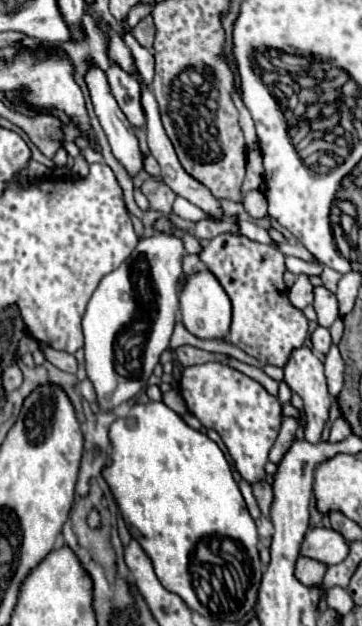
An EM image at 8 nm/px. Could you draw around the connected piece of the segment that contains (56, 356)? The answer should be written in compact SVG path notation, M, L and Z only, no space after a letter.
M39 342L39 350L45 354L45 358L53 364L53 366L57 366L59 370L65 370L65 372L71 372L71 374L75 374L77 372L77 360L75 360L75 356L73 354L69 354L69 352L61 352L61 350L53 350L49 344L45 344L45 342Z

